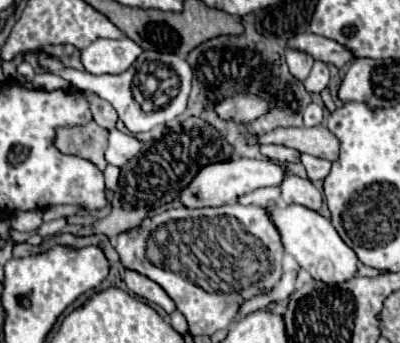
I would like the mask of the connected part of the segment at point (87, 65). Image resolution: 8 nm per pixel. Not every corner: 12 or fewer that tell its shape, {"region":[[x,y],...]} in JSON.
{"region":[[128,37],[80,51],[88,73],[122,73],[142,49]]}

